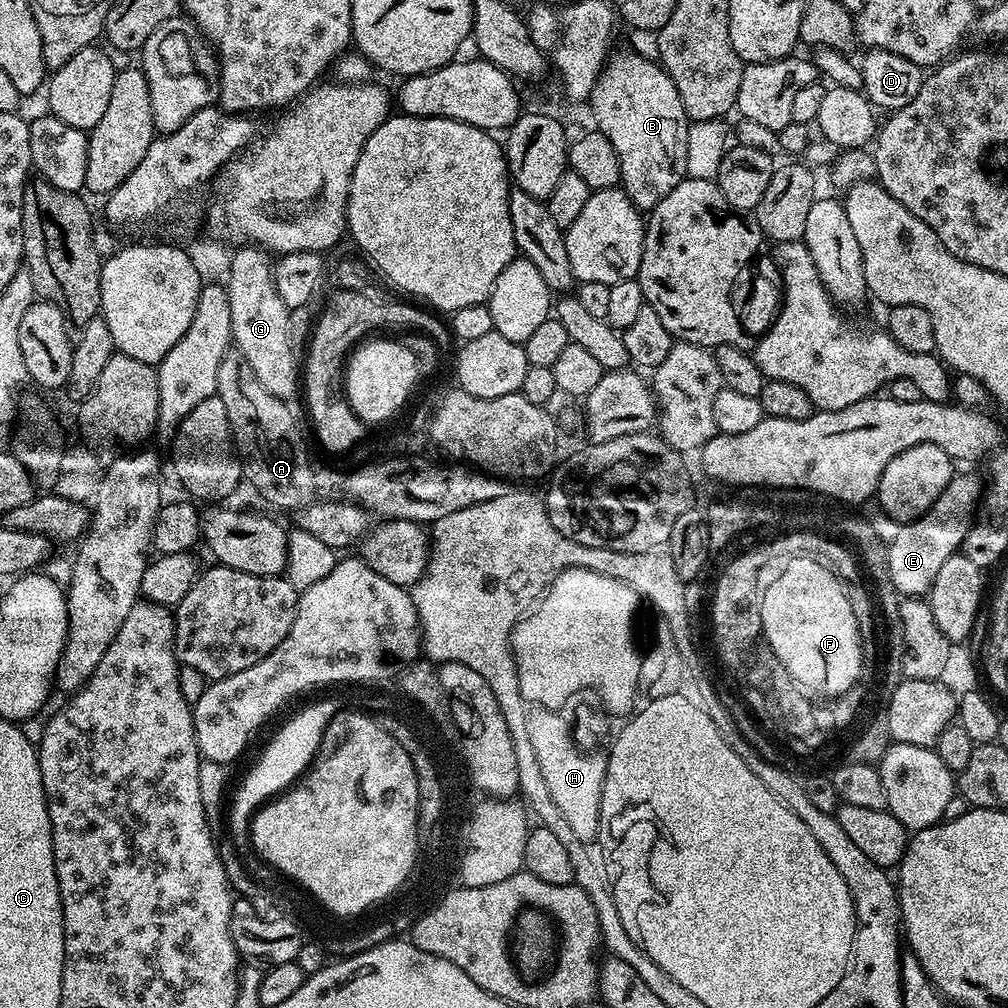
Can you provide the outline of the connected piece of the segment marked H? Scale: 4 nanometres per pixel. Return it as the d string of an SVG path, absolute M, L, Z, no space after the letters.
M539 706L529 707L527 711L526 730L550 797L562 810L562 816L570 830L574 830L574 835L579 840L592 842L600 836L600 803L608 769L607 759L603 755L592 756L596 754L581 748L576 743L573 729L560 717L559 711Z

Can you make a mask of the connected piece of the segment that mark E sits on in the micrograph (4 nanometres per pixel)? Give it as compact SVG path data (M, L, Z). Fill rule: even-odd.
M957 473L917 520L901 523L898 538L888 545L890 578L901 597L924 598L932 591L934 580L938 578L946 558L961 551L966 534L973 526L983 493L983 479L974 474Z

